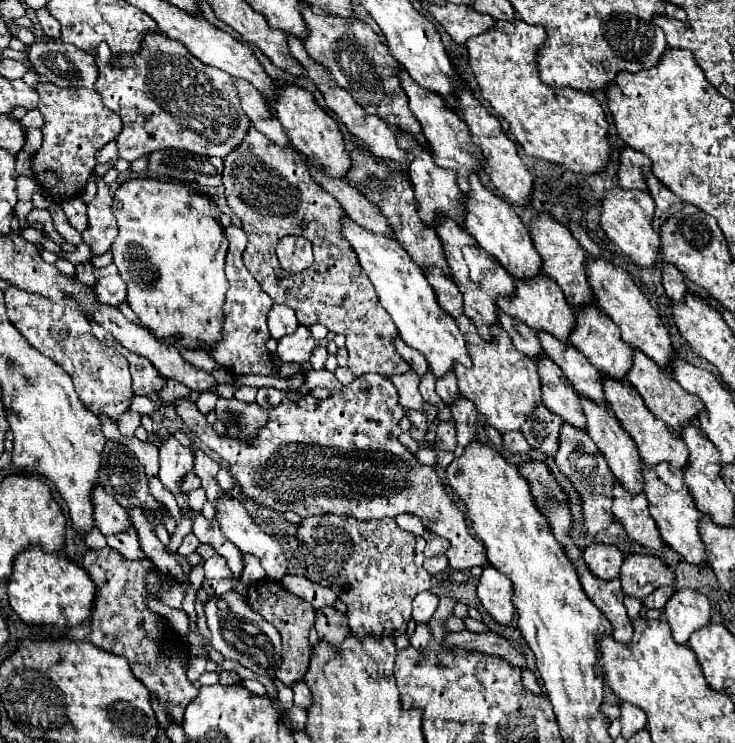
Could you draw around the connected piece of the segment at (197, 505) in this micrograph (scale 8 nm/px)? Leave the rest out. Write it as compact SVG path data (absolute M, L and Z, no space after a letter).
M200 487L200 489L194 489L194 491L186 493L186 501L188 501L188 505L190 505L190 509L192 509L192 511L200 513L200 511L202 511L202 507L204 507L204 503L206 503L208 499L206 499L204 489Z

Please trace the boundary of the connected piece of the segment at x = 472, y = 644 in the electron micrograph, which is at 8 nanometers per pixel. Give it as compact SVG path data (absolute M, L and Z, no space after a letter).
M462 631L462 633L448 633L446 645L458 645L468 651L480 651L488 655L496 655L506 659L514 667L526 667L526 659L510 645L508 639L504 639L498 633L472 633L472 631Z

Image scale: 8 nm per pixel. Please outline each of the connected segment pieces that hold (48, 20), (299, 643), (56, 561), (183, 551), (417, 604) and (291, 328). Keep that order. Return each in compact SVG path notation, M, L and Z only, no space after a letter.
M42 7L42 9L36 11L36 15L38 15L38 21L40 21L40 25L42 25L42 31L44 31L48 37L58 39L58 37L60 37L60 25L58 25L58 21L48 13L48 9Z
M268 577L248 585L248 589L246 589L246 603L254 611L258 611L266 621L276 625L276 629L280 631L280 635L282 635L282 665L280 665L280 671L276 673L276 677L290 687L294 681L302 679L306 669L308 669L308 663L310 663L308 631L314 625L316 609L308 601L304 601L304 599L292 595L290 591L286 591L282 587L282 583L278 583L274 579L268 579Z
M30 547L14 559L14 573L8 581L8 599L14 613L30 627L54 625L64 629L84 625L94 611L96 597L98 587L92 577L66 557Z
M188 533L188 535L184 537L184 541L182 541L182 545L180 545L178 553L180 553L180 555L184 555L184 557L188 557L190 553L194 553L194 551L196 551L196 547L198 547L198 545L200 545L198 537L196 537L194 533Z
M430 591L418 593L412 601L412 617L416 619L416 623L428 623L436 607L438 607L438 597L434 593Z
M278 303L272 305L272 309L268 313L268 329L274 339L294 333L296 327L298 327L298 319L296 319L294 309L290 309L286 305L278 305Z

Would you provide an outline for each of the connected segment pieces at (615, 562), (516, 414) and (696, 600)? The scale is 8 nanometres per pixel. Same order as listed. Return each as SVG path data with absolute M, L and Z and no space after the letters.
M592 541L586 549L584 549L584 559L588 569L604 581L616 579L620 577L620 567L624 561L622 551L616 545L610 543L600 543L600 541Z
M430 267L426 273L428 283L436 291L438 305L456 321L460 333L466 337L468 353L472 359L472 367L464 367L460 363L455 363L454 373L458 379L458 389L460 395L470 399L476 409L486 417L488 425L492 425L496 431L518 431L524 419L532 413L534 405L540 403L540 377L538 377L538 367L536 363L526 357L522 351L514 349L508 333L496 325L492 331L492 339L486 341L478 335L476 325L462 313L462 295L454 281L442 273L438 267Z
M680 589L664 607L676 643L688 643L690 635L710 623L710 601L700 591Z

